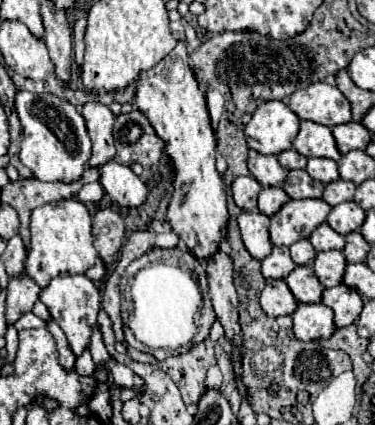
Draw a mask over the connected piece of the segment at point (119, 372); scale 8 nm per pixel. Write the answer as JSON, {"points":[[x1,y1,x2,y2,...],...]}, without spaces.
{"points":[[110,359,110,371,114,375,114,381,118,387,130,387,130,389,140,389,142,387,142,379,136,377,128,367,118,365,114,359]]}

